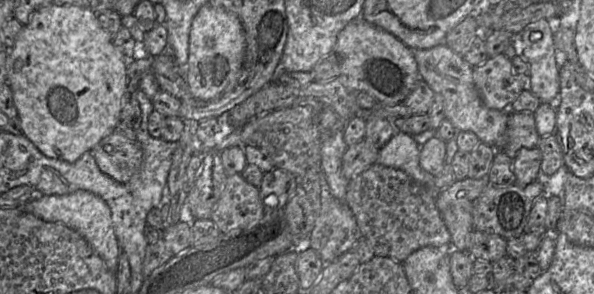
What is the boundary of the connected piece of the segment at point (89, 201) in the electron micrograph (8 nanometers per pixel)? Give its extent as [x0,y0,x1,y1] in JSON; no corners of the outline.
[23,190,120,274]

